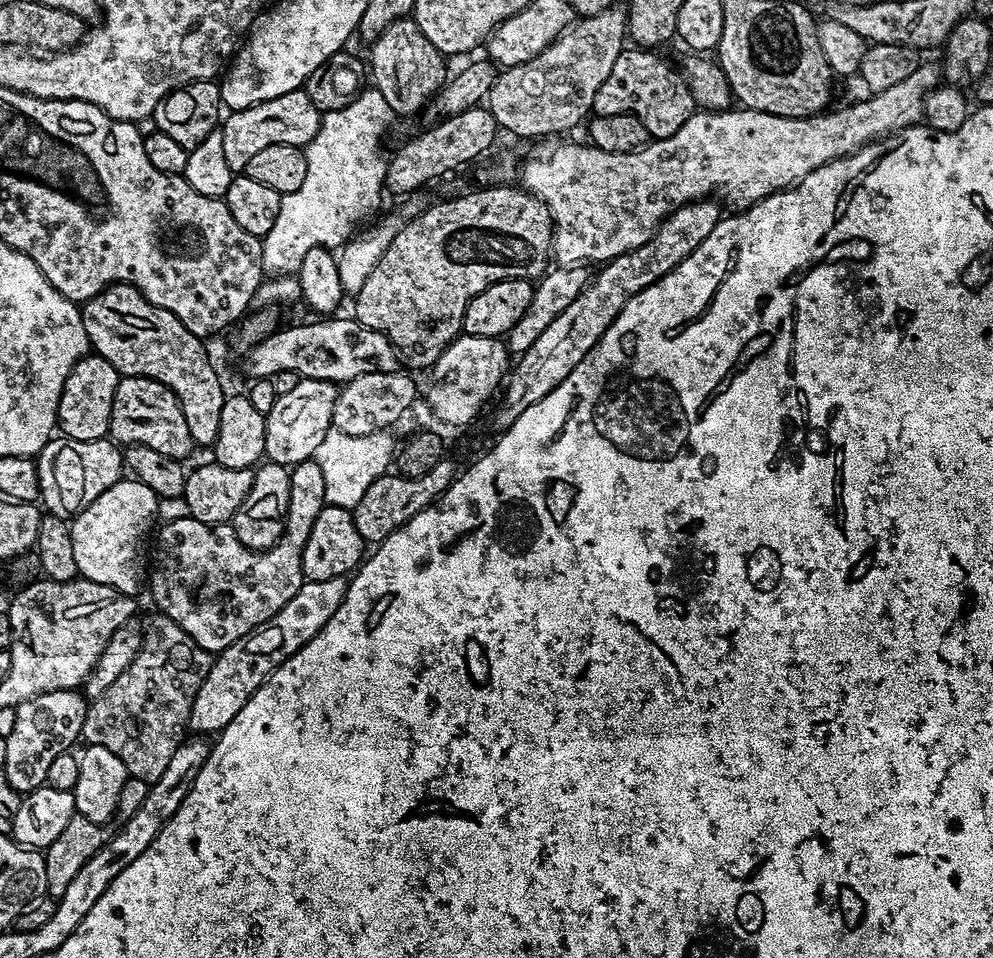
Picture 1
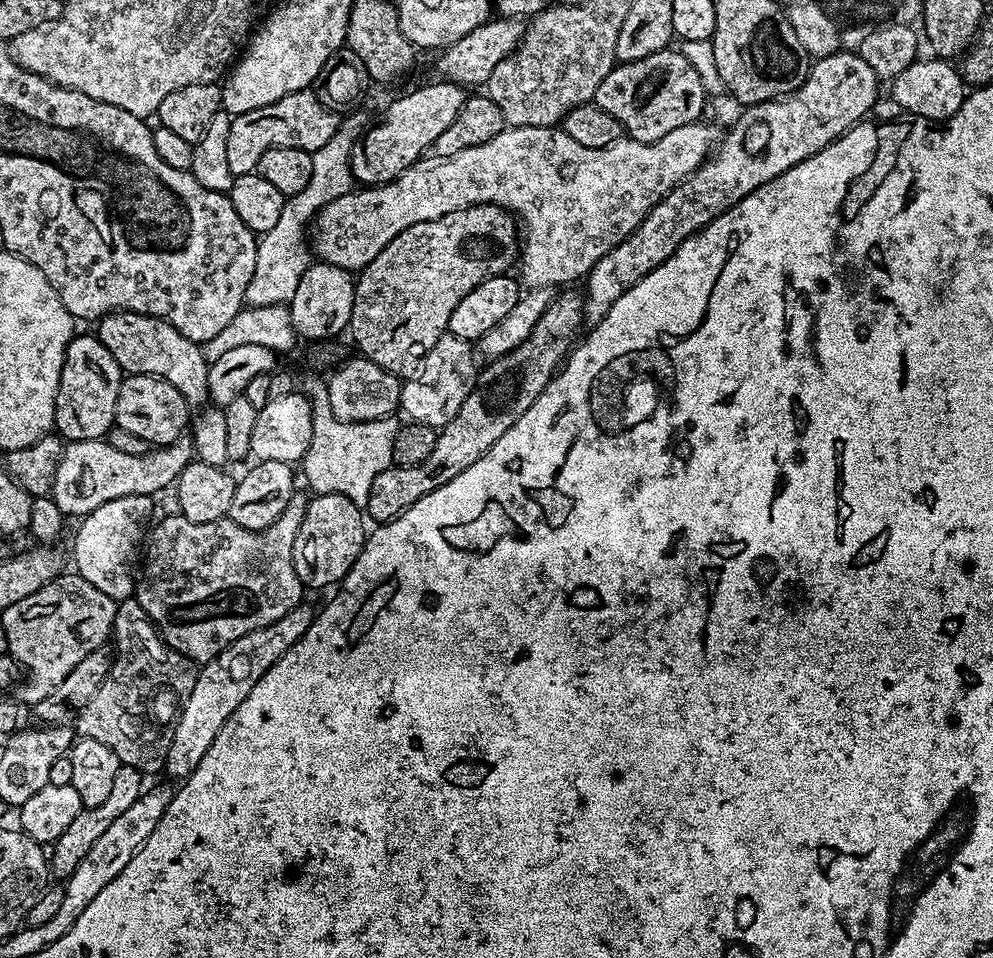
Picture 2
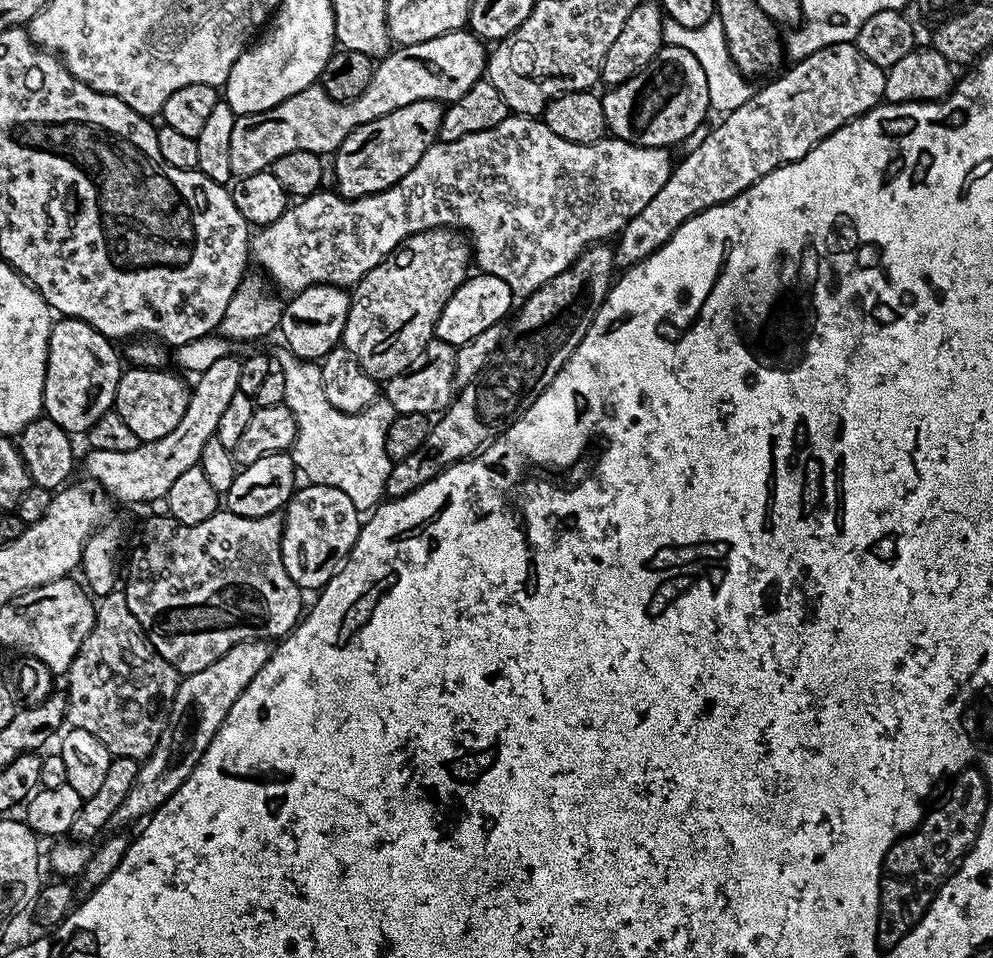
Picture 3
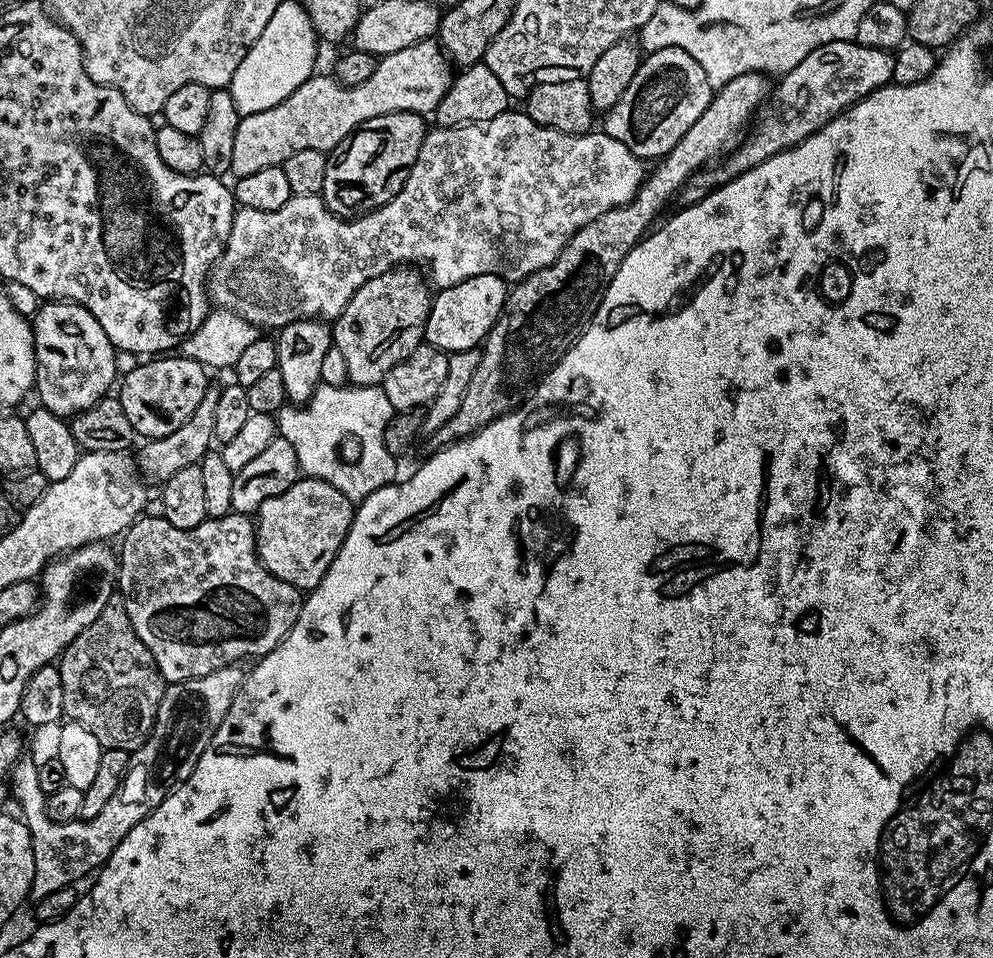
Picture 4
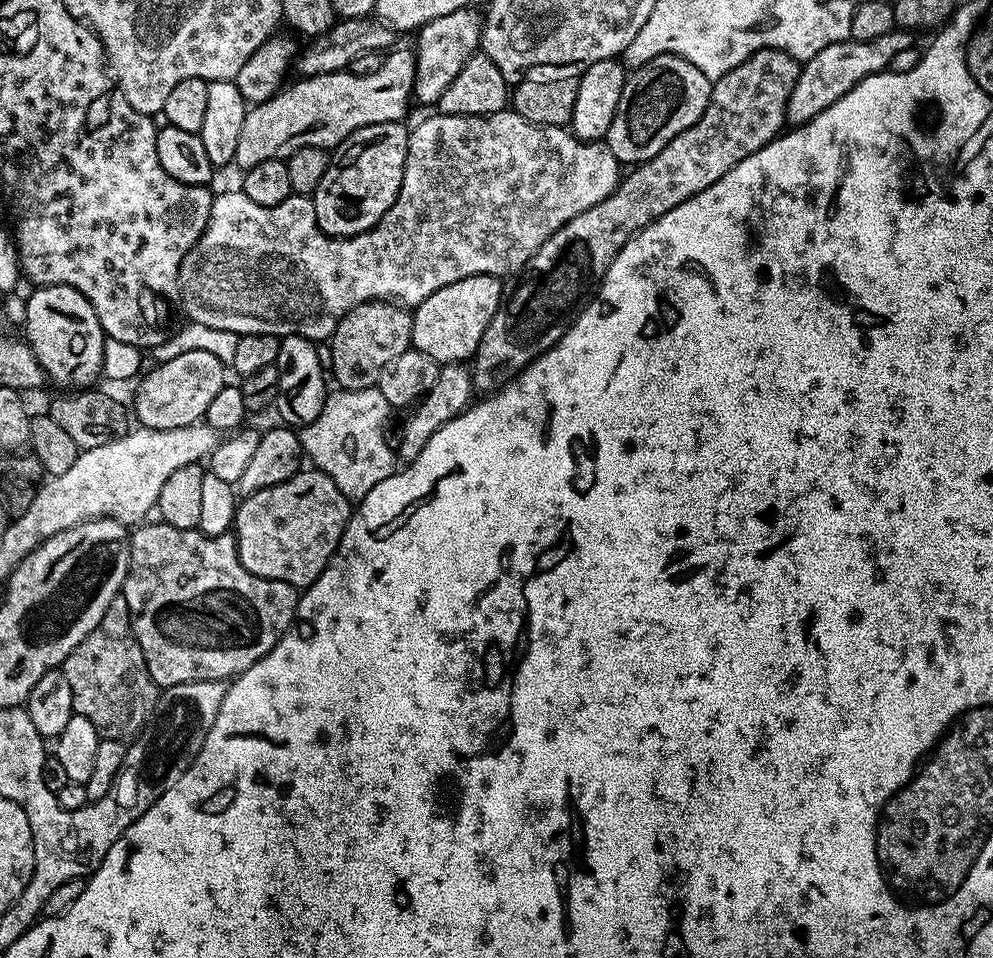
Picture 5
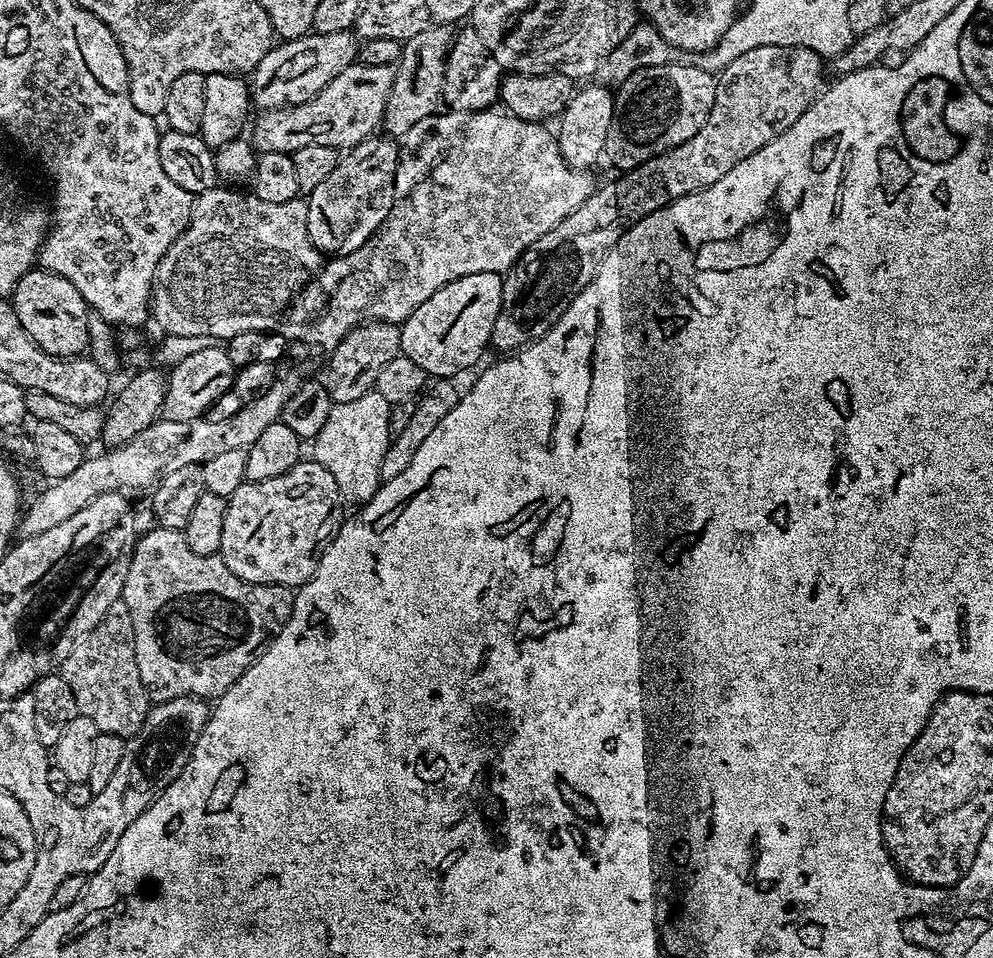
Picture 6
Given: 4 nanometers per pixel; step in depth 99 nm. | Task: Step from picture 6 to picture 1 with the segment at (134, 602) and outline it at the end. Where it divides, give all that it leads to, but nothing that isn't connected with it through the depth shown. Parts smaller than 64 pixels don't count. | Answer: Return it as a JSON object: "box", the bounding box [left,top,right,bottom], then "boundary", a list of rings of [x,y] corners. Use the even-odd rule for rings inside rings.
{"box":[146,460,326,654],"boundary":[[[304,460],[295,465],[290,472],[290,502],[284,518],[284,532],[273,548],[265,548],[263,552],[244,548],[231,523],[207,524],[189,515],[177,521],[161,523],[160,533],[159,528],[155,533],[156,557],[152,564],[150,560],[152,577],[146,580],[147,587],[148,584],[152,587],[153,602],[160,607],[157,609],[180,626],[195,644],[202,646],[202,650],[213,654],[226,650],[238,642],[238,638],[274,618],[274,614],[278,614],[278,610],[282,610],[282,606],[298,594],[306,579],[302,570],[302,550],[306,550],[306,538],[310,538],[310,530],[314,530],[314,521],[326,507],[325,498],[325,479],[315,460]]]}

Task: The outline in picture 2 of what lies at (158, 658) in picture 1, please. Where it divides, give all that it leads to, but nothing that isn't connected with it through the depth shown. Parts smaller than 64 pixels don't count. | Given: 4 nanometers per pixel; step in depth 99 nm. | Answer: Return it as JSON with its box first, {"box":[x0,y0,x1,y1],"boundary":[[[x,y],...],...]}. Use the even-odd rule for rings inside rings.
{"box":[74,598,198,774],"boundary":[[[135,598],[119,601],[114,625],[115,640],[114,659],[108,676],[90,702],[77,711],[74,717],[75,731],[85,740],[97,740],[102,742],[102,746],[110,746],[110,750],[114,750],[121,764],[134,766],[145,774],[163,773],[168,747],[172,741],[172,730],[180,720],[182,710],[186,706],[186,698],[190,698],[190,690],[194,690],[198,665],[188,656],[169,648],[160,639]]]}

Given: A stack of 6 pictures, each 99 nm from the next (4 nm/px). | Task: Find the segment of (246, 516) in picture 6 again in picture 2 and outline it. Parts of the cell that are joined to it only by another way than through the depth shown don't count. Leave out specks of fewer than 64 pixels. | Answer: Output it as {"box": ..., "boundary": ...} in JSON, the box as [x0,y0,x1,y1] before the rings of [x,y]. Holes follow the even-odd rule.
{"box":[294,493,366,589],"boundary":[[[322,493],[313,495],[308,501],[306,518],[302,518],[302,530],[294,538],[294,570],[298,578],[309,589],[324,588],[327,584],[336,586],[343,581],[344,575],[352,569],[366,539],[366,516],[362,508],[342,494]]]}

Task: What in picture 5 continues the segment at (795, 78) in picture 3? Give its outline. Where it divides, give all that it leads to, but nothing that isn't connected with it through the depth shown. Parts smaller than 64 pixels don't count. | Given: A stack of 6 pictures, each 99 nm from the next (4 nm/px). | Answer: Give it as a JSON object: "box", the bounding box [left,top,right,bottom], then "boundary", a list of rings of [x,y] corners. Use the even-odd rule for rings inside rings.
{"box":[787,30,913,126],"boundary":[[[894,30],[890,34],[882,34],[882,38],[873,40],[847,39],[837,44],[826,46],[814,54],[814,58],[803,61],[798,82],[790,94],[787,123],[792,126],[809,124],[826,106],[834,106],[842,94],[854,90],[858,82],[870,78],[874,74],[885,71],[889,67],[894,54],[913,47],[913,33],[908,30]]]}

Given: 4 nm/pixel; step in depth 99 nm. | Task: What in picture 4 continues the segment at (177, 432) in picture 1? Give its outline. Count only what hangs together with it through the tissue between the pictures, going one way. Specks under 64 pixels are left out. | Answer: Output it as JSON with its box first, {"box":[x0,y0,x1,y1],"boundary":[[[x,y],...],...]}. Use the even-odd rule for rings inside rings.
{"box":[118,354,210,440],"boundary":[[[181,354],[161,361],[148,358],[137,364],[140,365],[130,369],[125,376],[123,373],[118,384],[118,397],[135,435],[160,440],[166,434],[174,434],[174,430],[182,427],[194,410],[198,410],[198,402],[202,402],[210,387],[210,372],[203,364]]]}

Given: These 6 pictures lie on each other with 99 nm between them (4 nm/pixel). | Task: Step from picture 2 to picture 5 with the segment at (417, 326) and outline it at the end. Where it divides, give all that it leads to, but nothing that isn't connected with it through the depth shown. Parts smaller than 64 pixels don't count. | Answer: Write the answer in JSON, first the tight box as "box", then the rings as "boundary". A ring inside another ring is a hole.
{"box":[330,299,412,391],"boundary":[[[391,299],[360,304],[338,322],[330,343],[333,352],[331,379],[333,376],[341,389],[358,391],[371,388],[382,374],[382,366],[412,347],[412,312]]]}

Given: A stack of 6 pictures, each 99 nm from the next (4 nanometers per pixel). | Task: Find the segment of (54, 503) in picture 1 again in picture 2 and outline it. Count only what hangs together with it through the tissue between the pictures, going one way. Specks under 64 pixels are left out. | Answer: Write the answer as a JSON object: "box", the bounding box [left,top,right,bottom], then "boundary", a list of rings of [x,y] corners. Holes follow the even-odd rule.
{"box":[50,435,193,518],"boundary":[[[187,435],[179,436],[174,443],[157,447],[141,456],[123,453],[108,444],[107,439],[69,441],[61,451],[50,495],[54,502],[58,502],[58,510],[62,510],[65,517],[83,518],[94,510],[98,510],[98,506],[102,506],[102,502],[110,502],[114,498],[123,496],[155,497],[157,493],[171,489],[175,485],[176,479],[182,474],[184,467],[191,464],[193,459],[192,441]]]}

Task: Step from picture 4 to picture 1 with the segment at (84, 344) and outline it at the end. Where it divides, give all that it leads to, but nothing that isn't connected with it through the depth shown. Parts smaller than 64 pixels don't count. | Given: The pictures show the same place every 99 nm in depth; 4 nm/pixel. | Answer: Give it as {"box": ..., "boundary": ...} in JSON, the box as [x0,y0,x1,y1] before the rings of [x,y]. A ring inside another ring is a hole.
{"box":[58,354,120,440],"boundary":[[[89,354],[83,356],[74,370],[70,370],[70,378],[66,378],[66,386],[62,386],[62,398],[58,402],[58,428],[65,437],[76,440],[103,440],[109,435],[110,414],[114,406],[114,390],[118,390],[120,371],[106,358]]]}

